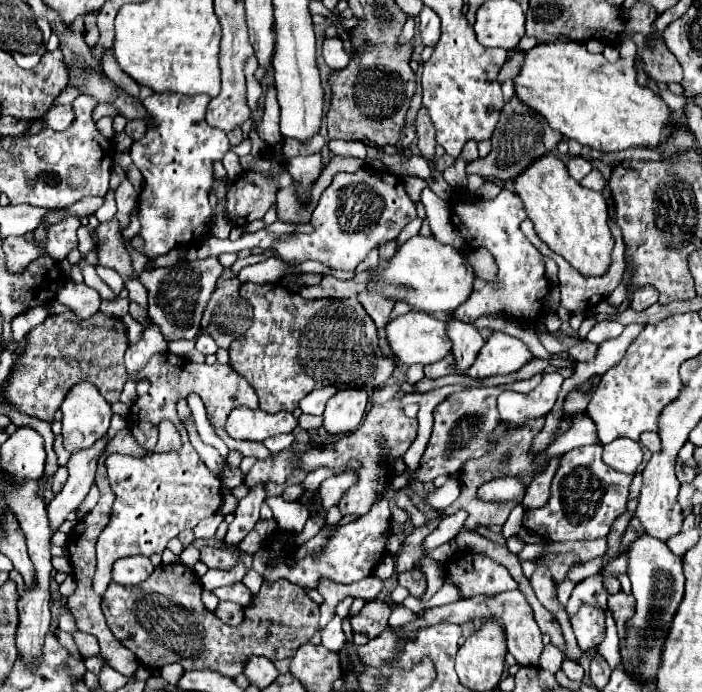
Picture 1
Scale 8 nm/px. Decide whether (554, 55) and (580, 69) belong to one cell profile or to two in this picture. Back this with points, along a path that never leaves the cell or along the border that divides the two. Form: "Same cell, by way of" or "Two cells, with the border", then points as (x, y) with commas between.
Same cell, by way of (577, 75)

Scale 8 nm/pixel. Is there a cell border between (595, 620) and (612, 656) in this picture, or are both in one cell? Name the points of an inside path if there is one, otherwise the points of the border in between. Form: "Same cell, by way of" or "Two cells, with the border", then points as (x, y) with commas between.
Two cells, with the border (598, 647), (598, 645), (600, 645), (601, 642), (603, 642), (606, 633), (604, 609)

